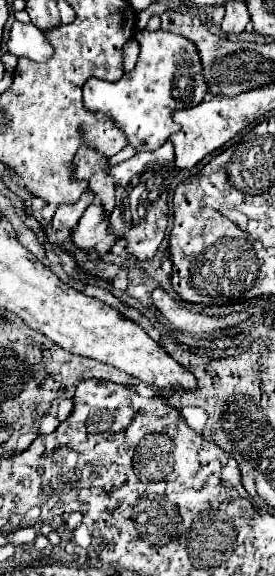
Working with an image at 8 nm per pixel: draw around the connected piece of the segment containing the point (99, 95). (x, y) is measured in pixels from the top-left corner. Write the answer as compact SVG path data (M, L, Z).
M143 29L135 39L141 47L137 67L115 83L89 79L83 85L83 103L89 111L103 111L107 117L111 117L113 123L125 133L127 143L141 153L159 149L169 135L179 129L179 125L175 125L171 119L171 111L199 105L207 95L207 87L201 75L199 55L191 41L161 29Z

